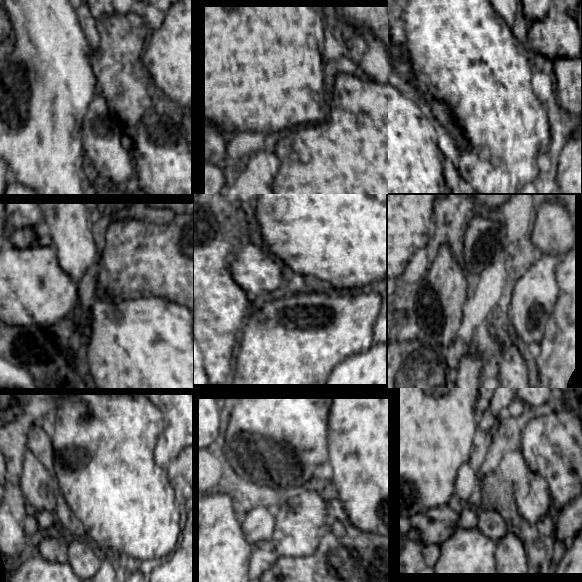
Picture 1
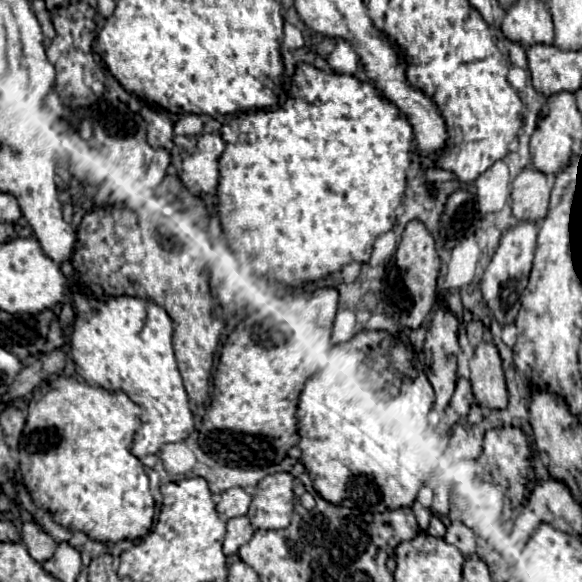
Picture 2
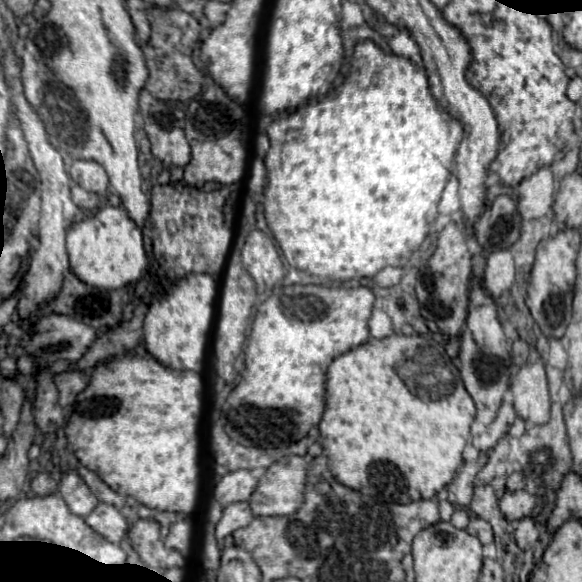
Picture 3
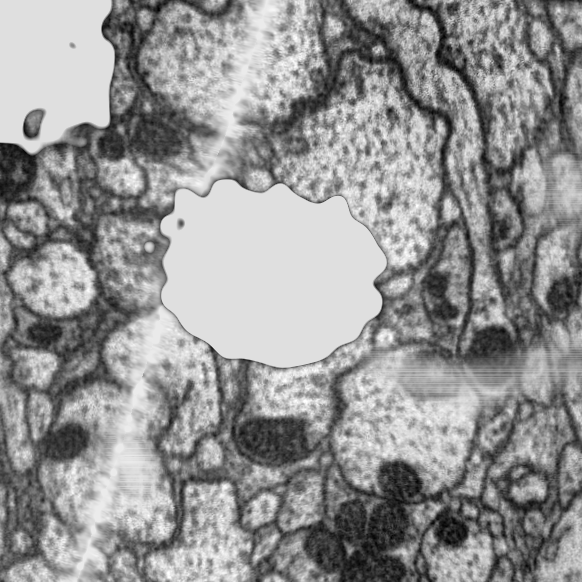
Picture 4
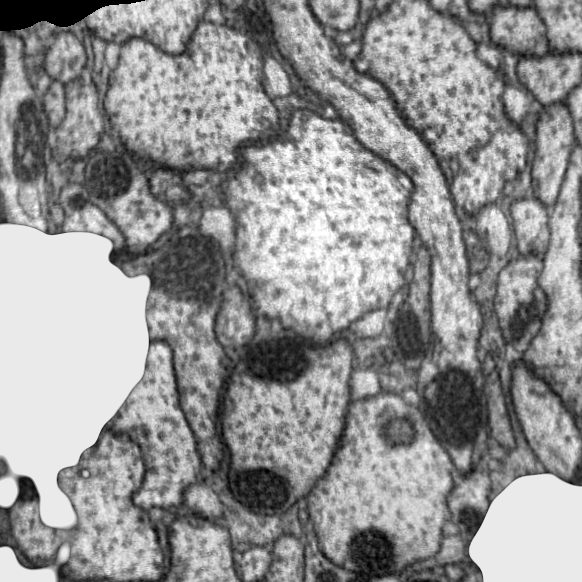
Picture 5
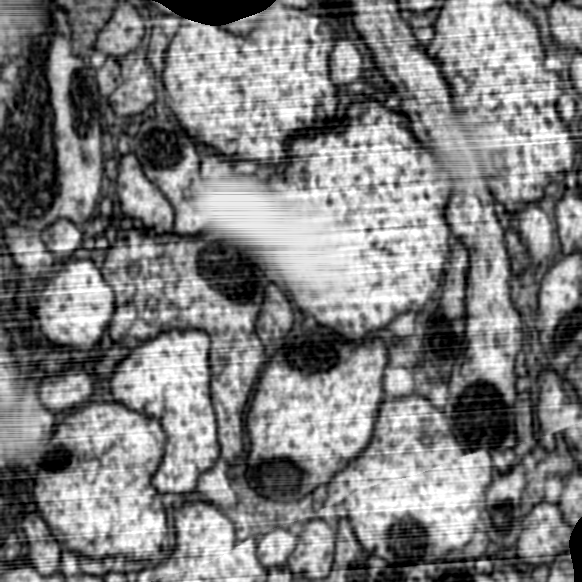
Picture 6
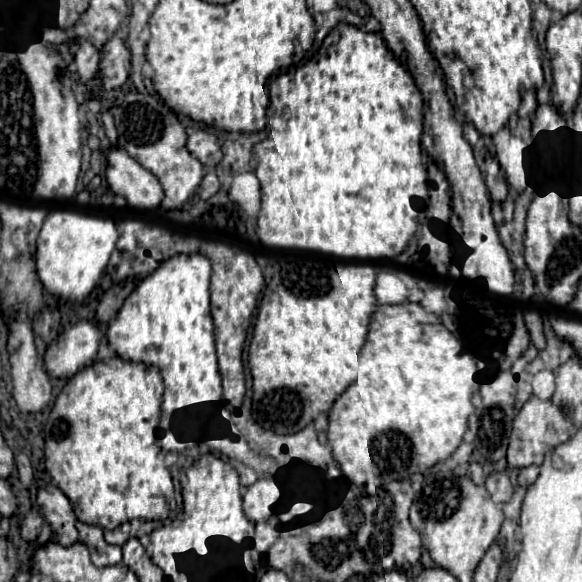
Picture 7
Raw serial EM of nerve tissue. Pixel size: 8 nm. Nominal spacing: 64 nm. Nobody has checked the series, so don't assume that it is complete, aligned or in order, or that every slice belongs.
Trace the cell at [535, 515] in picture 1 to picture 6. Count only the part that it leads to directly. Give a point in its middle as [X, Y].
[545, 535]

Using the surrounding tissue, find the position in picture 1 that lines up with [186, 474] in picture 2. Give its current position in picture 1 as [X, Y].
[214, 488]

